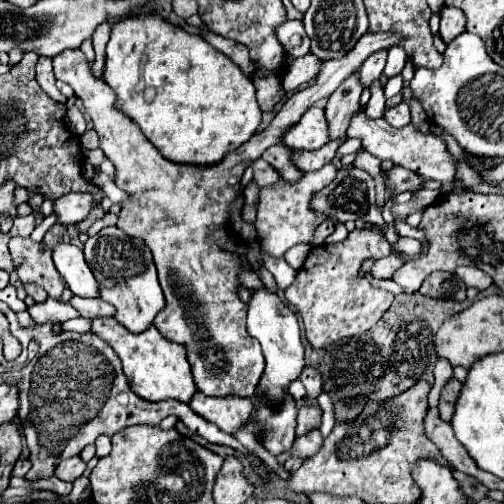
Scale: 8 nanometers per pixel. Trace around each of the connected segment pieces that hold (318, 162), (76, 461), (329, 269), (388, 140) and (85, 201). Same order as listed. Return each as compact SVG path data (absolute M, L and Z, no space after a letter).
M336 138L336 140L328 142L326 146L322 146L320 150L314 150L314 152L302 152L302 154L300 154L300 152L294 152L296 164L298 164L298 166L308 166L310 172L320 170L324 164L328 164L328 162L334 158L336 150L344 144L344 140L346 140L346 138Z
M74 456L74 458L68 458L68 460L62 460L56 468L56 476L64 482L74 482L76 478L80 478L86 470L86 464L82 462L80 456Z
M366 222L364 228L350 232L342 244L322 244L310 250L296 280L284 296L302 316L306 336L314 348L324 348L340 338L364 334L384 316L384 312L392 306L394 294L374 288L368 280L360 278L358 272L364 260L378 260L390 254L390 242L370 222Z
M354 114L352 120L350 120L350 126L348 126L348 132L346 132L350 138L360 138L362 140L362 146L372 152L374 156L378 156L380 160L392 160L394 166L402 166L402 168L408 168L408 170L414 170L416 174L428 178L428 180L436 180L436 182L444 182L444 184L450 184L452 178L456 176L456 168L460 162L468 164L470 168L474 168L476 172L484 168L494 168L502 162L502 158L482 158L482 156L476 156L476 154L470 154L470 152L462 152L462 156L454 156L446 150L444 142L434 136L434 134L422 134L414 124L408 124L406 128L394 128L390 126L384 118L378 118L378 120L368 120L364 114Z
M70 192L64 194L62 198L54 200L54 214L56 214L56 224L76 224L92 208L92 194L86 192Z

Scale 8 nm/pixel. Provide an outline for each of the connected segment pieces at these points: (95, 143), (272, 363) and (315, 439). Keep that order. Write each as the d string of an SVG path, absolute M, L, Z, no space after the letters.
M92 128L87 130L80 137L81 145L86 150L94 150L99 147L99 138L96 131Z
M254 290L252 300L248 304L248 334L262 344L262 352L266 358L266 368L260 378L256 396L264 400L264 404L272 410L282 404L286 398L290 382L298 380L304 370L304 346L300 340L300 328L296 314L270 290Z
M312 430L312 432L304 434L304 436L296 438L292 450L280 454L278 460L284 464L284 460L286 460L290 454L296 454L296 456L302 456L302 458L310 458L310 456L314 456L314 454L320 450L320 446L322 446L322 436L320 436L318 430Z

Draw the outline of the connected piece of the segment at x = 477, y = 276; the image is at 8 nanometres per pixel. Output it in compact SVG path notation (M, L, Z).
M459 266L454 273L466 282L466 286L476 286L480 290L486 290L492 284L492 278L486 272L478 270L476 266Z

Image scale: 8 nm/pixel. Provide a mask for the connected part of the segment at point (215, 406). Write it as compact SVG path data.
M202 392L194 394L190 408L208 422L216 424L226 434L236 434L238 430L242 430L250 422L250 416L254 412L250 398L210 398Z

